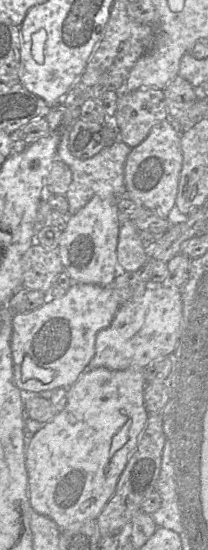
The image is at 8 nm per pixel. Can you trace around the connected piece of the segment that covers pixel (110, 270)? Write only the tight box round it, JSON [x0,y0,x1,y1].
[58,195,119,286]

